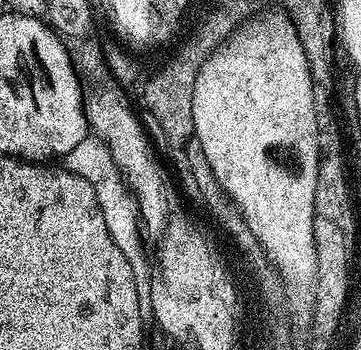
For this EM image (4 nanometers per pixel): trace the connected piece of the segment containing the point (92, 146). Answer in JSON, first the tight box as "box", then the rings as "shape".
{"box":[64,135,154,314],"shape":[[[89,135],[80,141],[70,153],[64,156],[64,165],[68,168],[68,171],[75,173],[75,175],[81,175],[84,179],[90,181],[96,194],[96,203],[99,205],[100,211],[103,213],[103,219],[106,221],[106,227],[110,230],[110,235],[114,237],[118,247],[123,249],[123,255],[132,264],[133,271],[136,274],[140,310],[143,314],[151,314],[154,273],[151,264],[150,267],[148,265],[145,249],[142,247],[130,247],[134,233],[134,221],[136,222],[135,213],[138,208],[135,204],[135,198],[128,190],[123,176],[117,169],[109,147],[106,146],[103,139],[95,135]]]}

